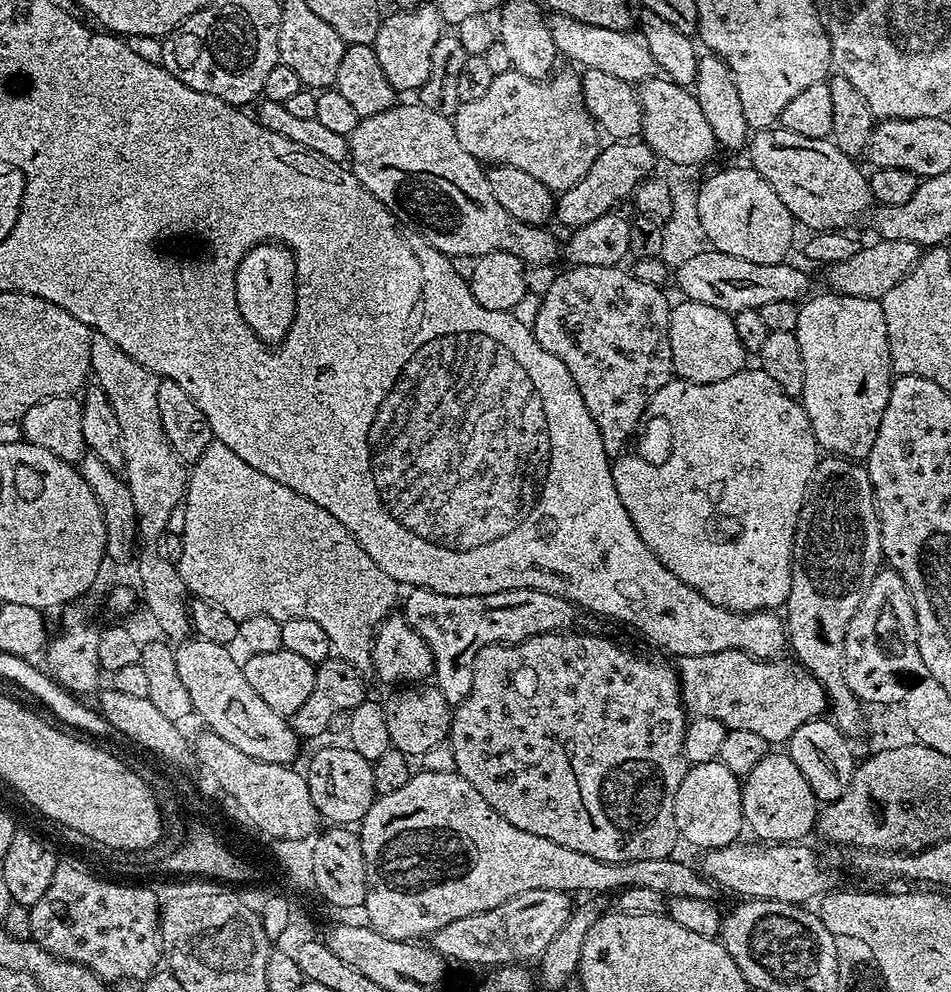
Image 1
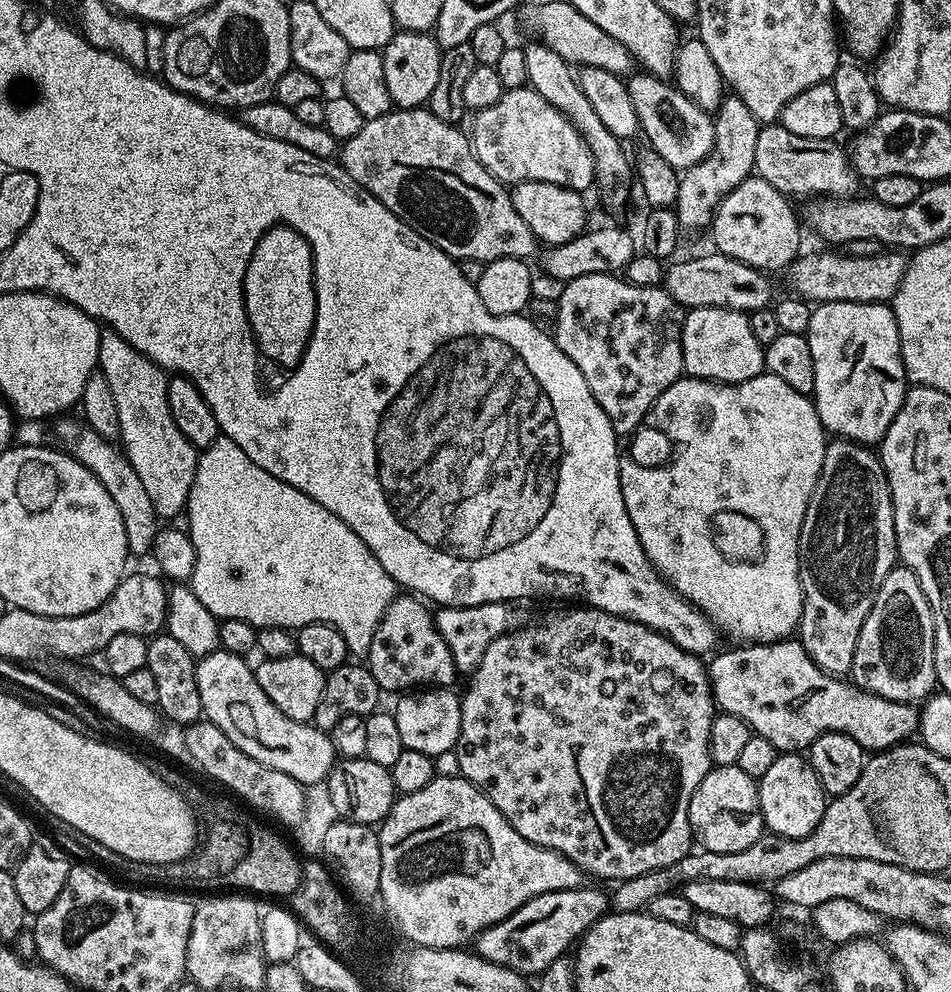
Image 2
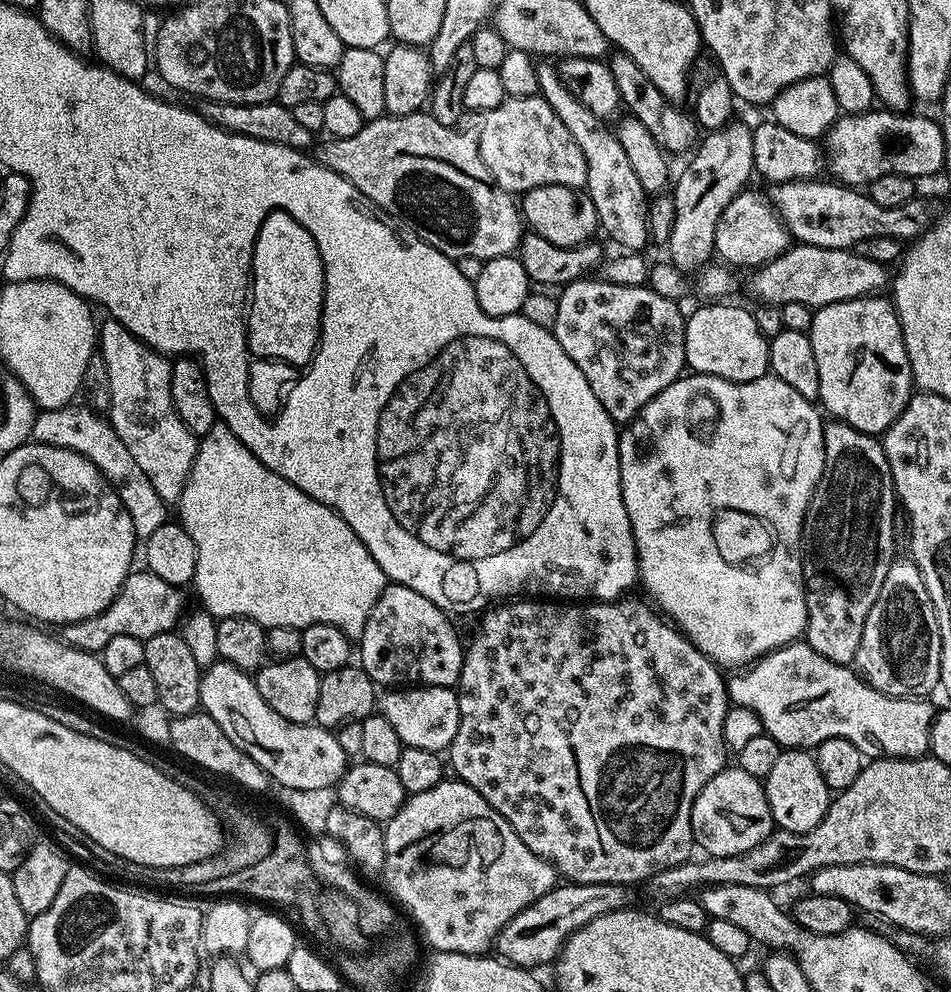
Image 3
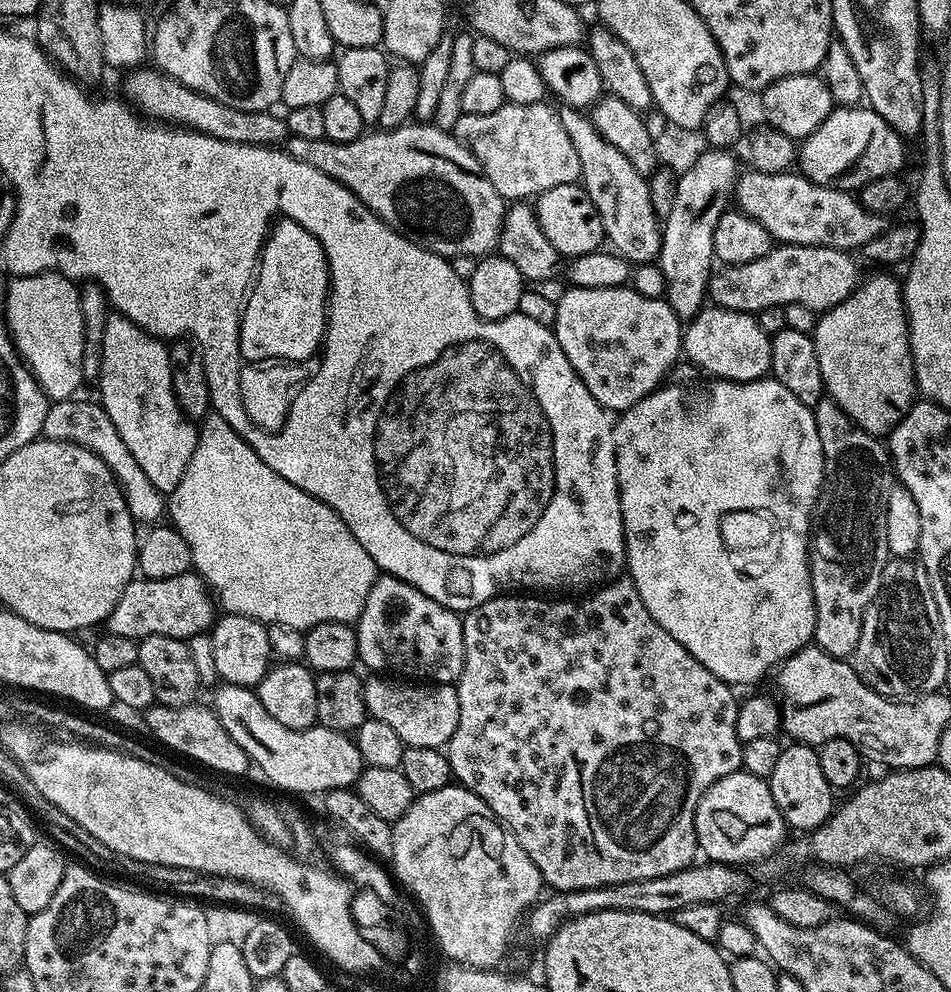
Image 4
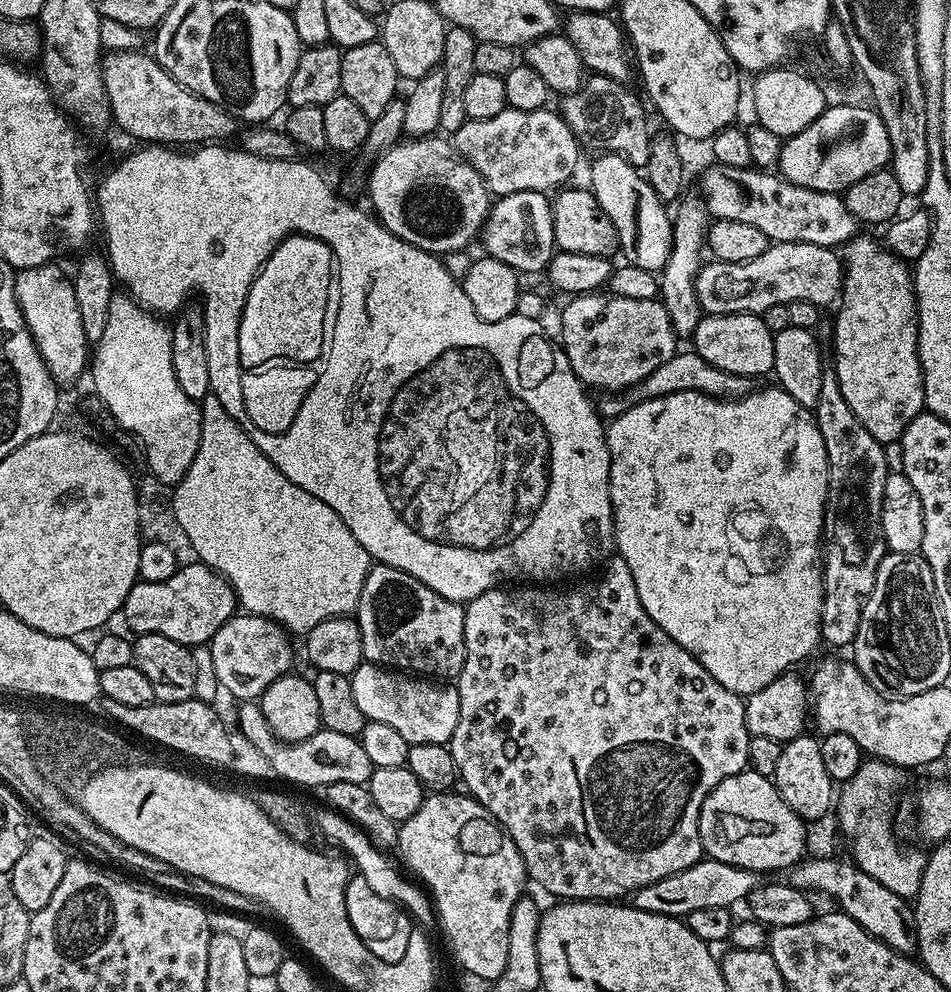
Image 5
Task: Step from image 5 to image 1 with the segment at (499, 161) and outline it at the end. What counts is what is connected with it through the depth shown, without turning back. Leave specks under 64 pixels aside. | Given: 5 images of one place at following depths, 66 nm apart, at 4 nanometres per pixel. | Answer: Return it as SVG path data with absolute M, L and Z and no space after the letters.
M508 70L505 76L497 75L490 94L461 103L454 113L456 133L462 146L466 146L467 152L485 165L526 170L526 174L538 178L538 182L553 194L563 194L578 186L591 176L592 168L600 157L602 132L586 107L586 92L581 81L572 76L559 76L549 80L531 80L512 70Z

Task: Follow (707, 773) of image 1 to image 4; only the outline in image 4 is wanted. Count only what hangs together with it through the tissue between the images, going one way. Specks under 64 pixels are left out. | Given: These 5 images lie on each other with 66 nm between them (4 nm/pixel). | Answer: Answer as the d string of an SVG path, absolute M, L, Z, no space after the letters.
M731 772L702 794L696 807L696 842L709 861L733 866L755 865L785 843L786 825L767 780L745 772Z

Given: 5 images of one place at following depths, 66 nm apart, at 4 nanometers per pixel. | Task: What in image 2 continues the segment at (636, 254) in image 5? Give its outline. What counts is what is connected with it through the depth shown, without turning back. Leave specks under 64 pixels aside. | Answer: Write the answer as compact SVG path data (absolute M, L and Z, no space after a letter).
M533 42L533 44L525 43L523 50L526 54L528 84L538 94L542 94L542 98L546 98L546 102L550 102L550 106L558 109L580 131L586 146L590 146L592 151L594 166L596 167L595 183L598 185L598 188L600 184L601 190L614 203L622 203L628 196L628 179L631 181L634 176L634 168L630 163L630 156L627 156L620 149L623 148L621 140L614 134L610 134L610 130L606 130L606 125L602 123L602 118L598 118L590 98L586 98L586 94L582 94L580 81L574 75L573 65L567 64L550 46L539 42Z

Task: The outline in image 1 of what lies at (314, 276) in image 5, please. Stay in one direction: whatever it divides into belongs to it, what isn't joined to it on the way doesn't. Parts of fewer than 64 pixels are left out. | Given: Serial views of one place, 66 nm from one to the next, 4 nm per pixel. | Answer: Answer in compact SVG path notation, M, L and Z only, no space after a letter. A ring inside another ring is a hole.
M275 242L256 247L236 271L236 297L239 309L260 340L278 346L291 330L298 310L298 267L291 249ZM297 288L297 290L296 290Z

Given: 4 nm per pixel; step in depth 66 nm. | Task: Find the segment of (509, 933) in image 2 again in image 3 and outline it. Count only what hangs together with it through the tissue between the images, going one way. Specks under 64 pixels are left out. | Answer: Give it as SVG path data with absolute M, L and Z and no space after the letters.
M590 882L589 884L561 883L538 898L526 910L514 914L498 934L494 945L499 959L507 960L520 968L540 970L543 964L551 965L559 957L564 944L582 926L602 918L602 914L623 912L629 907L633 889L626 884Z

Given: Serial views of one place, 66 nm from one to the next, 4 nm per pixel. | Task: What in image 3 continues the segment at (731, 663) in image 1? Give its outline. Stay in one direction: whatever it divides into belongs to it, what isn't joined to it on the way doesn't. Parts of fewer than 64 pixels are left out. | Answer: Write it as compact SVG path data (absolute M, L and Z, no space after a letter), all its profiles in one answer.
M806 642L787 644L747 665L739 674L727 677L728 698L733 705L749 708L758 714L761 729L780 744L781 749L815 750L826 738L846 738L854 742L866 758L914 758L929 751L932 729L931 699L919 696L887 696L874 690L849 665L822 658Z

